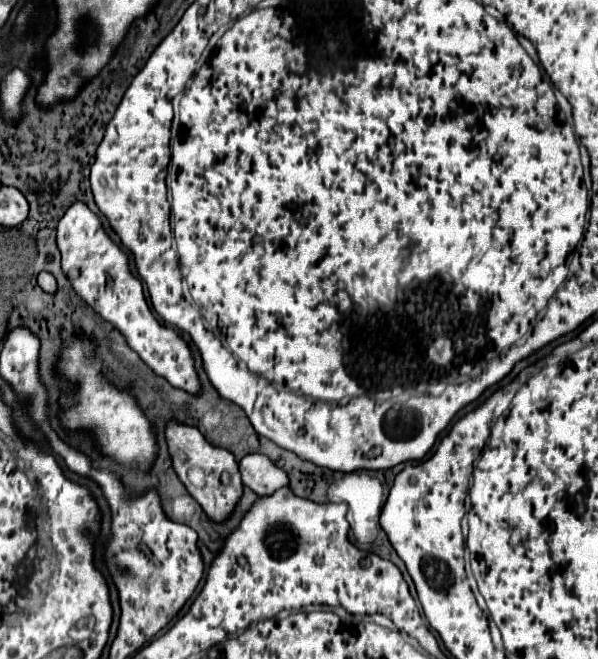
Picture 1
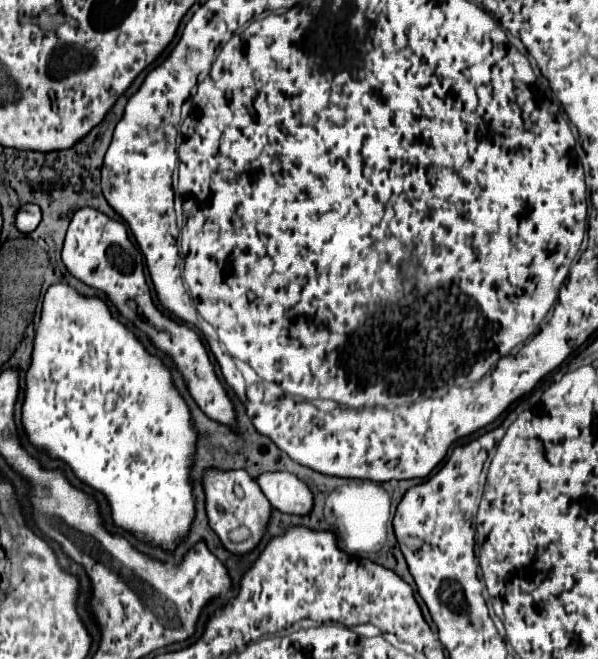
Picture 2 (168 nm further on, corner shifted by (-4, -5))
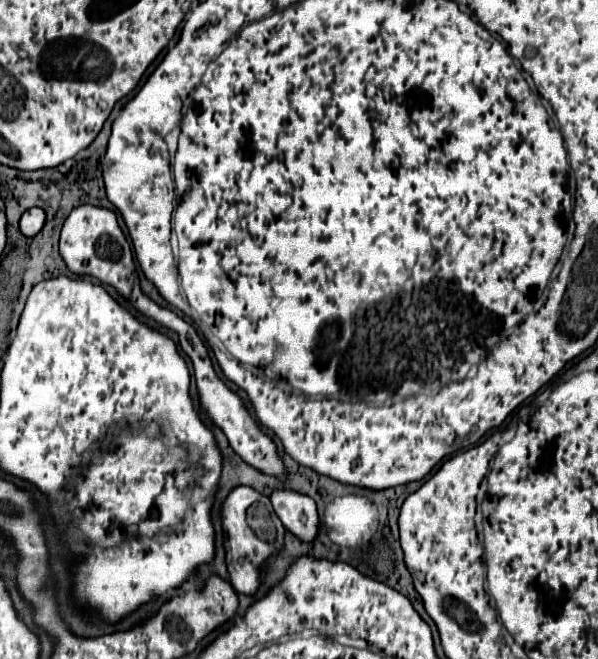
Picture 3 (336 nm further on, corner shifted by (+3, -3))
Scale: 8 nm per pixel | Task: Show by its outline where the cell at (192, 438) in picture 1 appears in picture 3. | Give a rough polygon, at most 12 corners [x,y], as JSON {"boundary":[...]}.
{"boundary":[[237,486],[221,506],[223,544],[233,588],[255,594],[257,568],[277,550],[245,522],[269,498]]}

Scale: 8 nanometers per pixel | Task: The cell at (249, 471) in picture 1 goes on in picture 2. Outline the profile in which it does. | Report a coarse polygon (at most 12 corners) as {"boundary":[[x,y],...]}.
{"boundary":[[266,472],[256,482],[272,508],[310,514],[314,496],[290,472]]}

